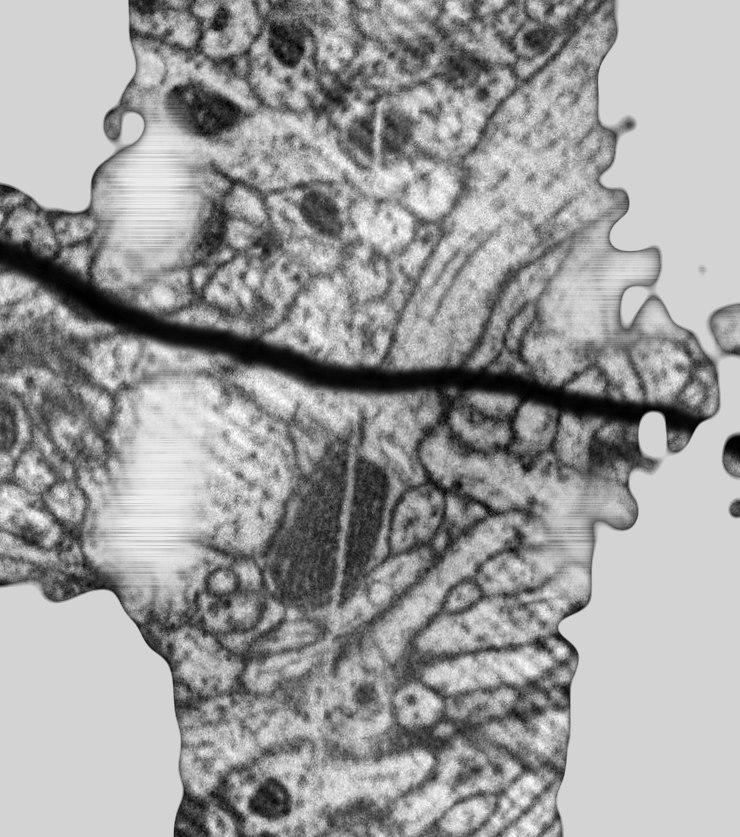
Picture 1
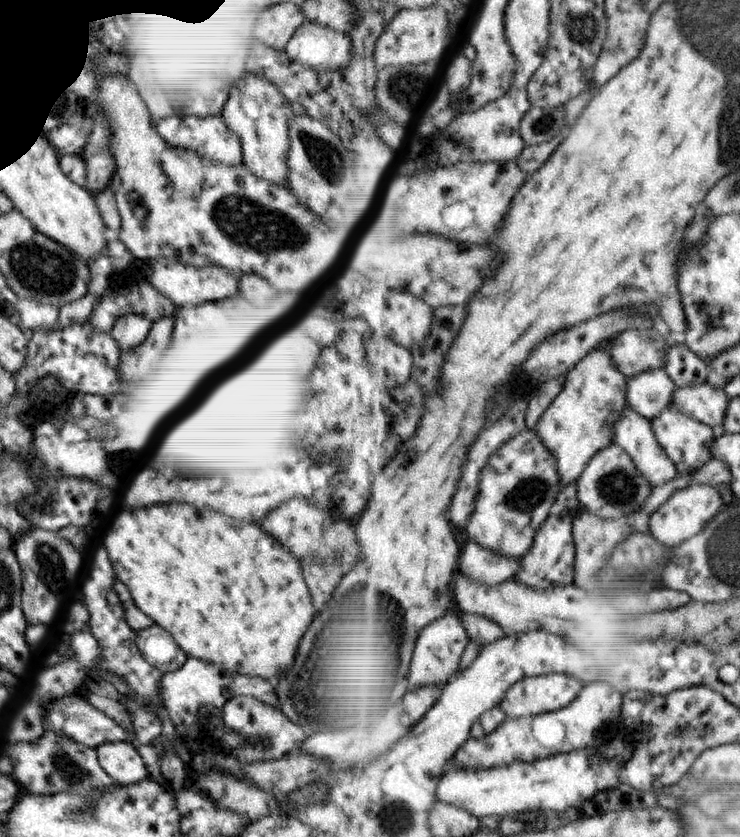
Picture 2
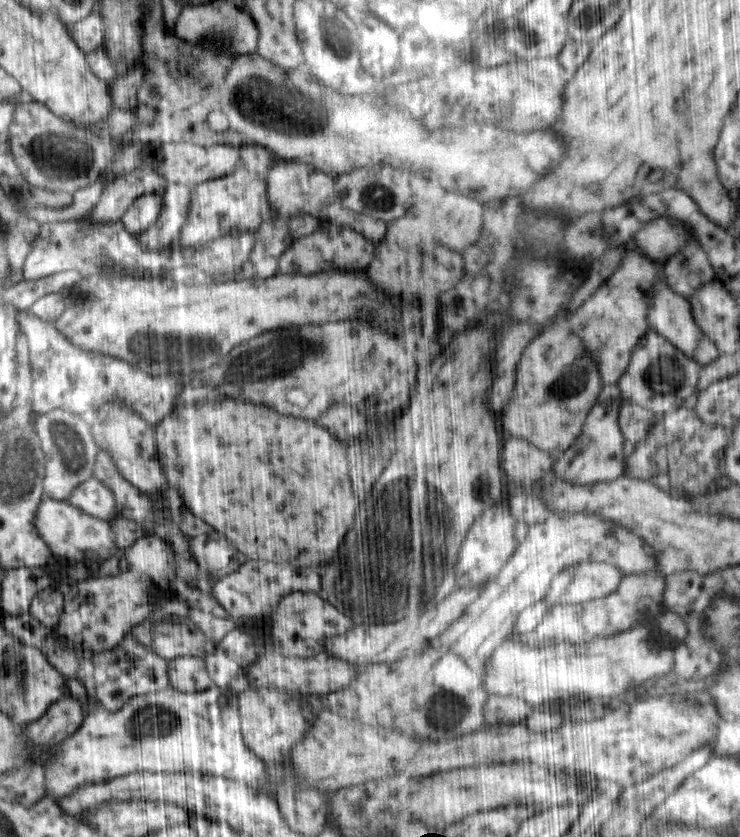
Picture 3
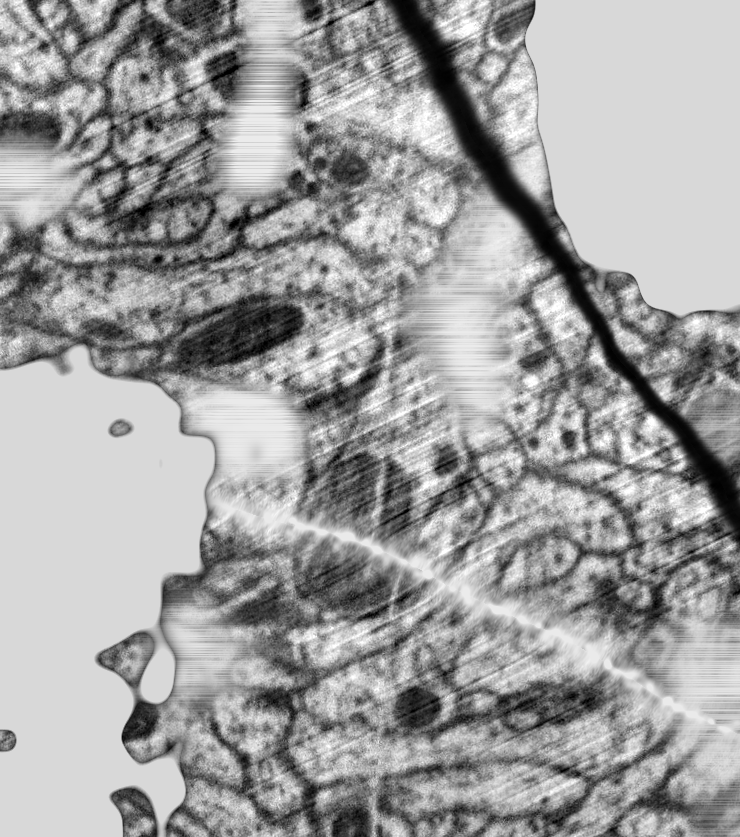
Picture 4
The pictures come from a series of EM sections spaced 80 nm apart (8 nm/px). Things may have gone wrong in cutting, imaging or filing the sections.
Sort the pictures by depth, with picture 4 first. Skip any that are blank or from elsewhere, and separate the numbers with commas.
4, 3, 2, 1

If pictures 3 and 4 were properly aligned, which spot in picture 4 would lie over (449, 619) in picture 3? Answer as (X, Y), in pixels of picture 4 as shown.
(430, 611)

